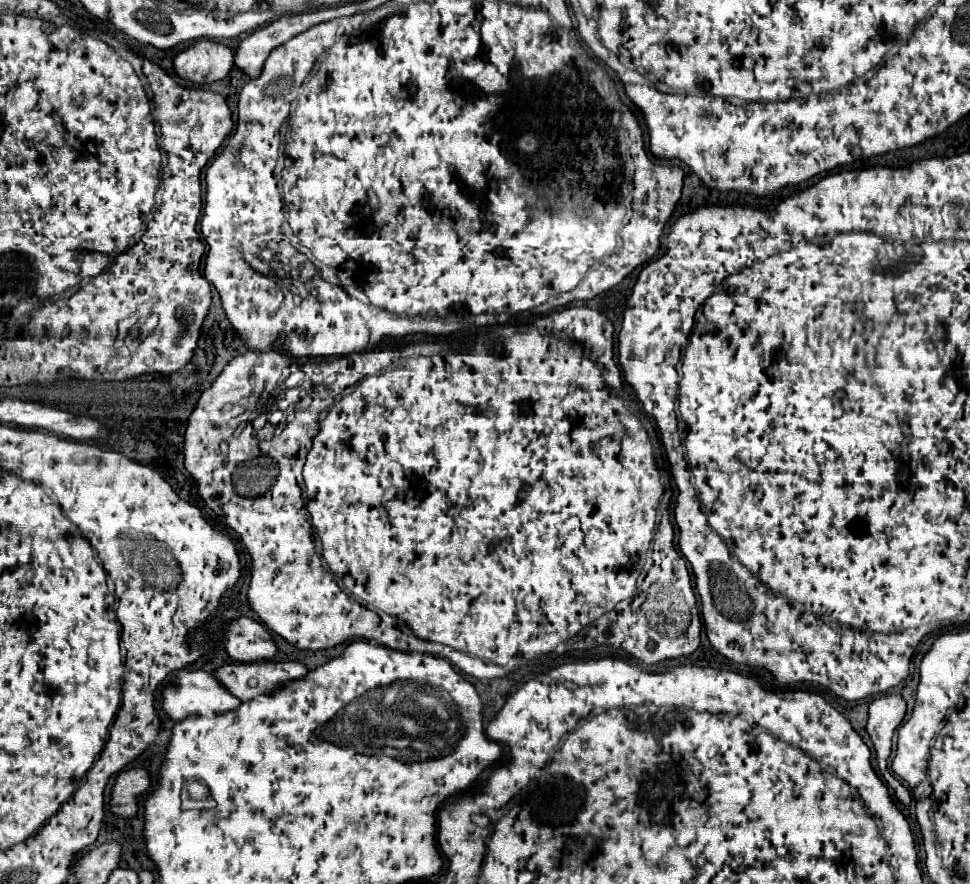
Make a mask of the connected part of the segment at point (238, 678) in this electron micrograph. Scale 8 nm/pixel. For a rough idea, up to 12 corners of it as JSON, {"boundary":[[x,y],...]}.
{"boundary":[[300,662],[224,664],[214,678],[238,700],[302,678]]}

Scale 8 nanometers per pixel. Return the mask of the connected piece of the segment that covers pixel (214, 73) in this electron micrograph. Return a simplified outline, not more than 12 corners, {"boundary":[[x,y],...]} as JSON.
{"boundary":[[204,40],[174,58],[174,72],[212,84],[232,70],[234,52]]}

